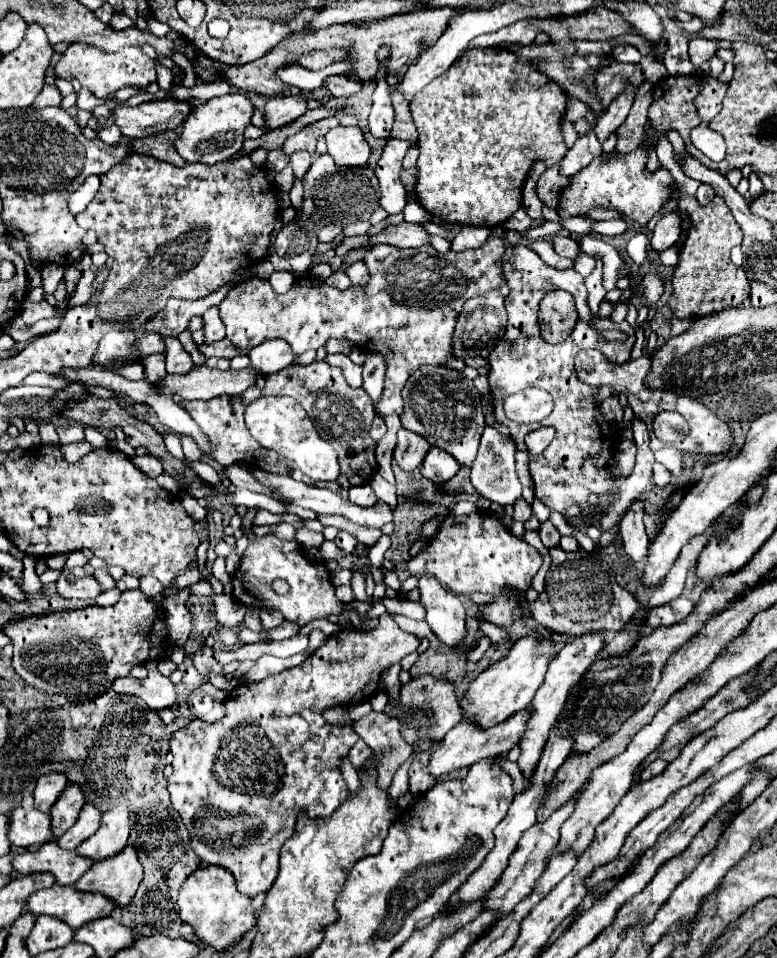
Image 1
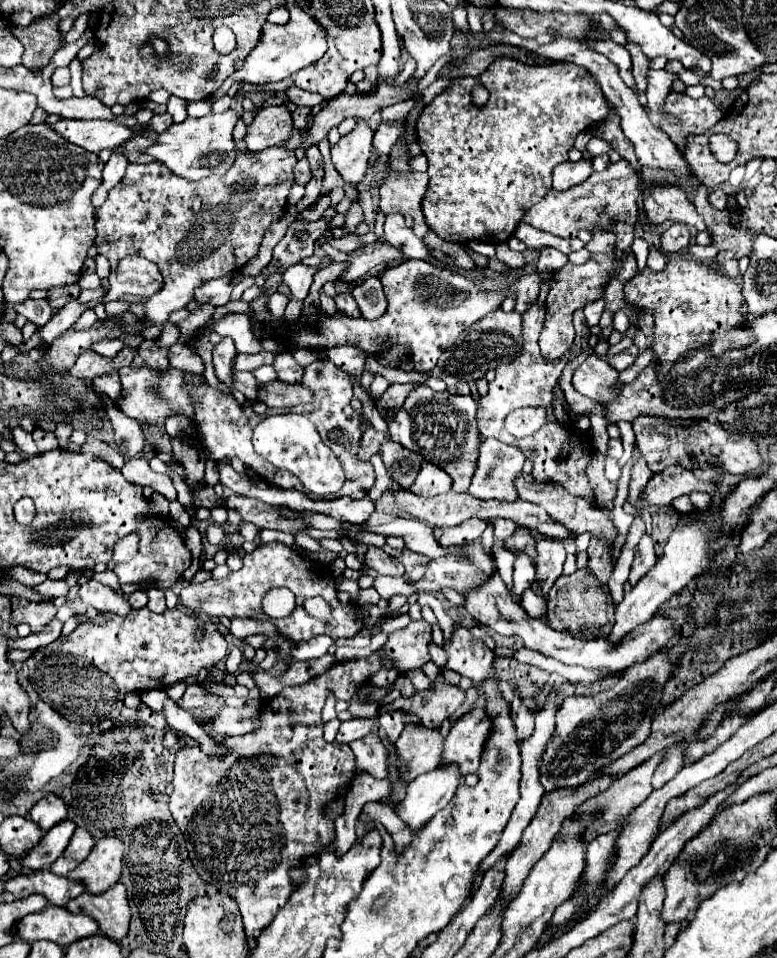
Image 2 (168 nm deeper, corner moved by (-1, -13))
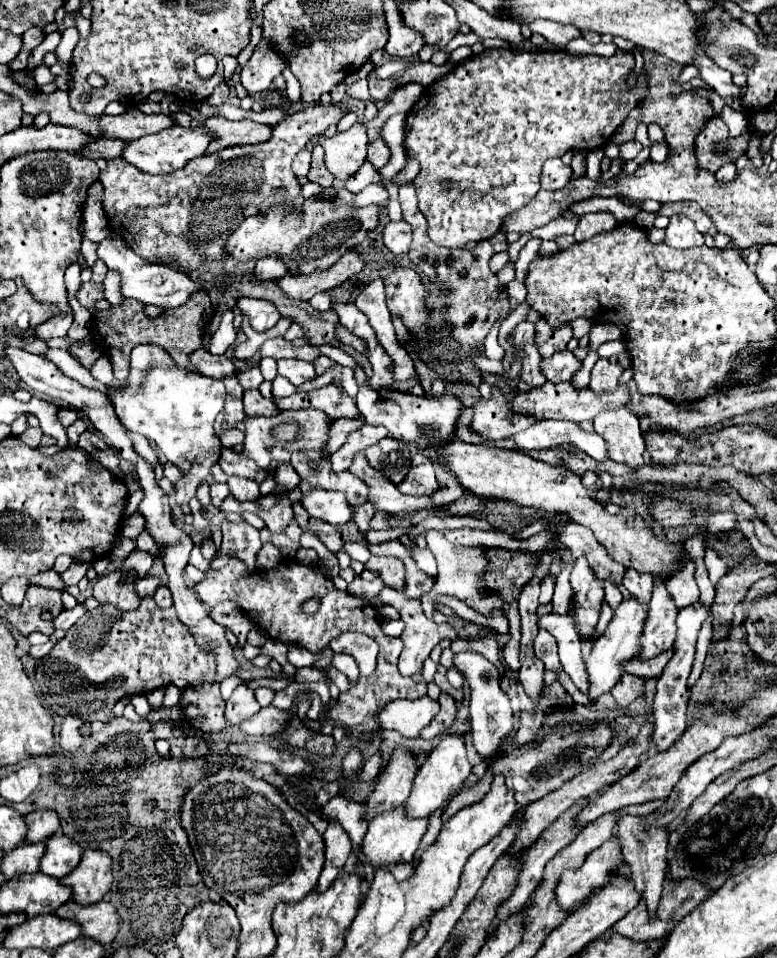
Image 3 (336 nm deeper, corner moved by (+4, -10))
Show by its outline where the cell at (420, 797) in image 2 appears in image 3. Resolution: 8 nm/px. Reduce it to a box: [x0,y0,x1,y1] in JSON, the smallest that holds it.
[362,806,428,868]

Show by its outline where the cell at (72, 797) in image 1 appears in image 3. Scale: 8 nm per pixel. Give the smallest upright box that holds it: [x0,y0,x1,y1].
[2,842,46,880]

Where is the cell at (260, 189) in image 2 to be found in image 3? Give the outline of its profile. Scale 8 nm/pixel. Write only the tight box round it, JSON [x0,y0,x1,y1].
[100,104,344,270]

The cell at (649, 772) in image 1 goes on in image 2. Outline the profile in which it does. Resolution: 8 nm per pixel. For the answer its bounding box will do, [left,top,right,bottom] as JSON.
[653,743,683,789]

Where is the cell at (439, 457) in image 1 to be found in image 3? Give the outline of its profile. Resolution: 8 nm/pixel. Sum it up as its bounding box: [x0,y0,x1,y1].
[398,452,438,496]

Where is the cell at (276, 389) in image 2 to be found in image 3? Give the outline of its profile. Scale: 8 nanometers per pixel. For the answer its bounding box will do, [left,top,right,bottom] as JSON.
[272,386,358,418]

